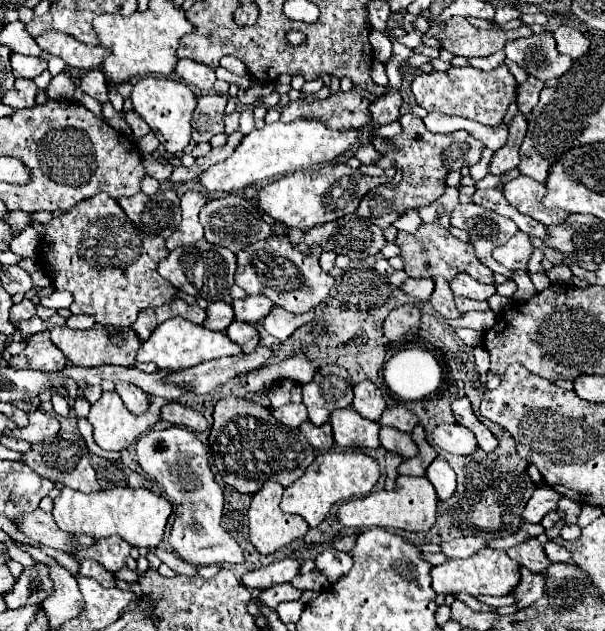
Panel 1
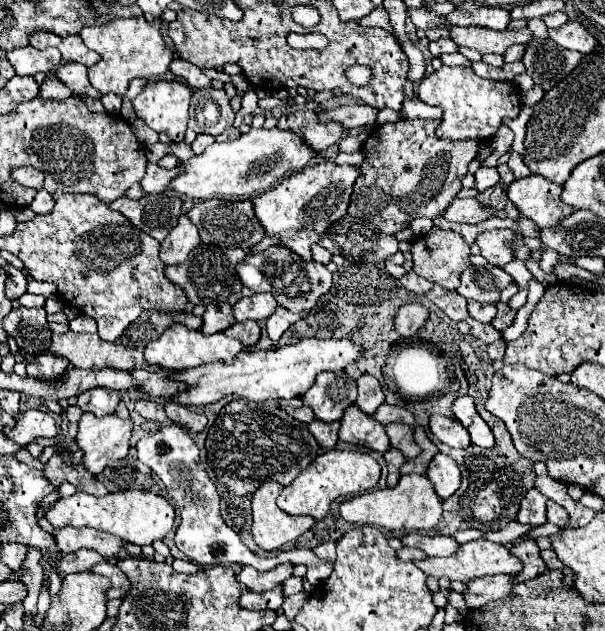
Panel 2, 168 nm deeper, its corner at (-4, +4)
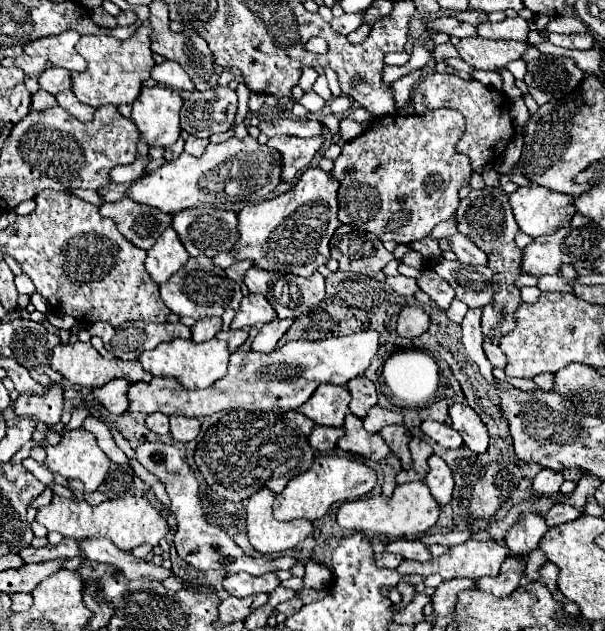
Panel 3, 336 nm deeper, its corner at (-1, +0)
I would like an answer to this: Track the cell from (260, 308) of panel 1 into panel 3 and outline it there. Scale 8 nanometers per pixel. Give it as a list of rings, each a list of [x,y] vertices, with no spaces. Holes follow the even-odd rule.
[[[249,294],[241,300],[241,308],[235,314],[231,328],[239,328],[239,330],[249,330],[251,326],[261,328],[263,324],[275,320],[275,310],[271,308],[271,304],[267,302],[267,298],[263,298],[261,294]]]

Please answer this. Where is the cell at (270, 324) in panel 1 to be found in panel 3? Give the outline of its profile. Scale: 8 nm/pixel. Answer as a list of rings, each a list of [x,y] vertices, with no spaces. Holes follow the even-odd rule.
[[[279,318],[271,320],[271,322],[265,324],[265,326],[259,330],[259,334],[253,338],[251,350],[263,352],[263,354],[273,352],[275,346],[277,346],[277,342],[279,342],[279,338],[287,332],[287,328],[289,328],[291,324],[293,324],[293,320],[279,320]]]

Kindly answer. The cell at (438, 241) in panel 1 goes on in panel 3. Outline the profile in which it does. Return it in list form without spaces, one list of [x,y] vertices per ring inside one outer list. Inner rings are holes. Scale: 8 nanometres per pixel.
[[[423,268],[423,276],[417,280],[419,288],[431,296],[431,300],[441,308],[447,310],[451,300],[455,298],[453,288],[433,270],[433,268]]]

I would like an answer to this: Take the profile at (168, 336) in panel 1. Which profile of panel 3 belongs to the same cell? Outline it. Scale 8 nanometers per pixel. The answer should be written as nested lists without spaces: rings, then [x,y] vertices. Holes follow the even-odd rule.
[[[211,338],[201,344],[195,344],[191,340],[171,340],[171,342],[159,344],[149,352],[143,352],[139,356],[139,362],[153,376],[169,376],[169,378],[175,378],[181,386],[187,386],[189,390],[197,390],[197,388],[207,388],[211,382],[227,374],[229,350],[227,350],[227,342],[217,338]]]

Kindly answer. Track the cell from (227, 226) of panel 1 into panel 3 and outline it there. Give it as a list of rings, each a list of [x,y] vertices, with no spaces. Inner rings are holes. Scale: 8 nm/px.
[[[191,208],[179,214],[173,214],[171,228],[179,234],[179,240],[189,250],[189,256],[215,256],[217,252],[231,252],[237,242],[237,214],[217,208]]]

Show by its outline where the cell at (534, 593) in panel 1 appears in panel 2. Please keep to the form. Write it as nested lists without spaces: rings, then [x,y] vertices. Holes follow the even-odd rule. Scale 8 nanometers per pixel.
[[[496,574],[490,578],[476,578],[470,580],[466,586],[466,602],[470,608],[484,606],[484,602],[494,602],[494,600],[510,600],[514,598],[514,576],[510,574]]]

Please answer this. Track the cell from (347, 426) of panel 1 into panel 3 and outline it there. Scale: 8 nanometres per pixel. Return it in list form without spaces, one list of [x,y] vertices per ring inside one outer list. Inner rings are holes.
[[[347,414],[343,426],[345,426],[345,436],[337,442],[337,446],[341,450],[359,454],[359,456],[375,460],[375,462],[379,462],[381,458],[385,458],[391,452],[379,434],[371,434],[363,428],[363,422],[359,416]]]

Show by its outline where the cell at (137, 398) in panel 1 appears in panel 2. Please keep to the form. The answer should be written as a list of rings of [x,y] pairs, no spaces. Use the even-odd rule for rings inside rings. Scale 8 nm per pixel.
[[[136,400],[134,410],[136,410],[140,416],[148,418],[148,420],[156,420],[156,422],[166,422],[166,420],[168,420],[160,402],[152,402],[152,400]]]

